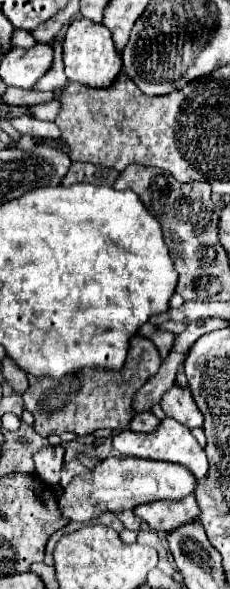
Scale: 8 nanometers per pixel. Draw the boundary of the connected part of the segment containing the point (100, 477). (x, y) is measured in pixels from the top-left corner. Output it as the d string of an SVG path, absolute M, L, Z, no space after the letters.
M111 457L101 461L91 473L77 475L71 485L63 491L59 499L59 511L69 521L91 521L103 515L105 511L125 511L135 509L141 503L149 501L181 501L191 495L197 487L195 475L177 463L167 461L149 461L137 457Z

